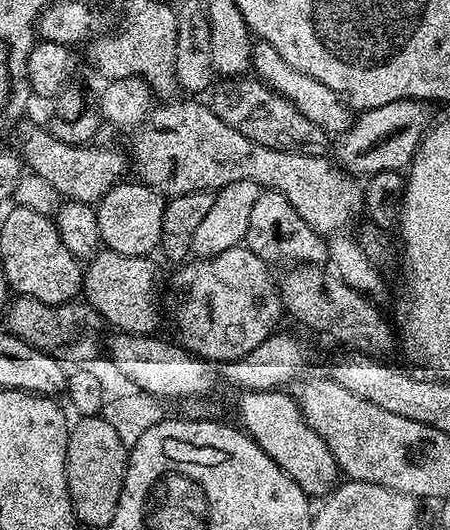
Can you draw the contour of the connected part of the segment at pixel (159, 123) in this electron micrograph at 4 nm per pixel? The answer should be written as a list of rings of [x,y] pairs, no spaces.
[[[186,97],[183,103],[166,101],[163,107],[155,106],[147,120],[133,132],[134,144],[128,147],[132,156],[132,171],[149,187],[157,189],[163,197],[173,197],[193,191],[212,191],[228,186],[232,181],[256,181],[258,186],[280,193],[304,217],[306,224],[323,237],[331,237],[345,232],[346,226],[364,211],[363,188],[359,180],[337,162],[329,163],[326,155],[306,155],[302,151],[281,151],[253,143],[244,133],[236,133],[209,106],[193,103]]]

